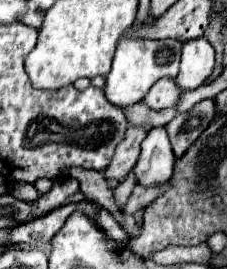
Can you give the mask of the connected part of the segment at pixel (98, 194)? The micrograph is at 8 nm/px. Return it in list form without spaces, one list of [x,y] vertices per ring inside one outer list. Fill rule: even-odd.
[[[72,167],[64,175],[77,179],[81,185],[80,190],[87,198],[107,209],[115,220],[123,226],[123,215],[115,203],[113,191],[101,171]]]

